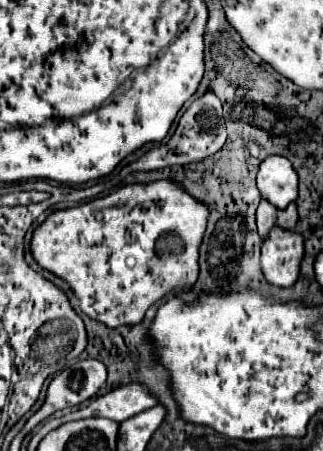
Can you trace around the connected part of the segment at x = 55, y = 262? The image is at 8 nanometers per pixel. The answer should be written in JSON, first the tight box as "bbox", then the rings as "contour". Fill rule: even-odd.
{"bbox":[31,180,209,328],"contour":[[[155,180],[149,184],[130,183],[101,198],[95,198],[73,208],[51,212],[31,236],[33,260],[65,280],[79,300],[81,310],[105,324],[107,328],[135,326],[143,320],[147,308],[161,300],[167,292],[189,290],[199,276],[199,246],[207,228],[209,208],[195,200],[175,180]]]}

